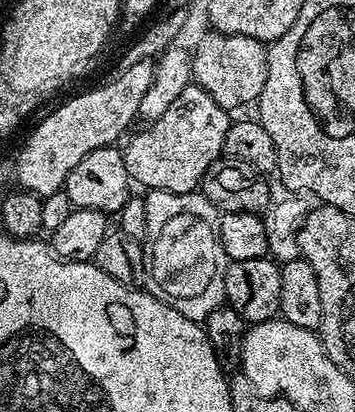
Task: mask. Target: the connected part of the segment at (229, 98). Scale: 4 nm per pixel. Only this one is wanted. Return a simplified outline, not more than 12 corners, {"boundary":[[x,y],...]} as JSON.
{"boundary":[[209,30],[191,75],[221,107],[254,105],[264,41]]}

